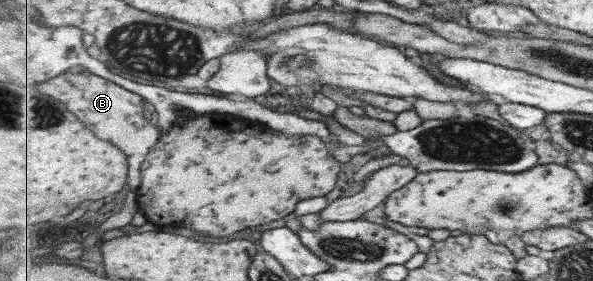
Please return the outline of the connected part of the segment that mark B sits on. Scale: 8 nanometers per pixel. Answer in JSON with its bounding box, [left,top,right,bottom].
[37,70,160,190]

